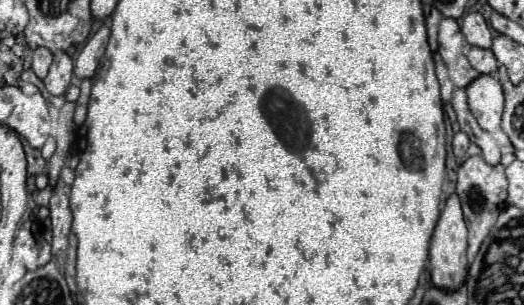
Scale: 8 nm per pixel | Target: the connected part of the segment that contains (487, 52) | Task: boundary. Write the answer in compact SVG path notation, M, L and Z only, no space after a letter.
M471 47L471 51L469 51L467 57L469 57L471 67L477 69L479 73L495 73L497 67L499 67L499 63L497 63L497 59L495 59L495 55L493 55L491 49Z

